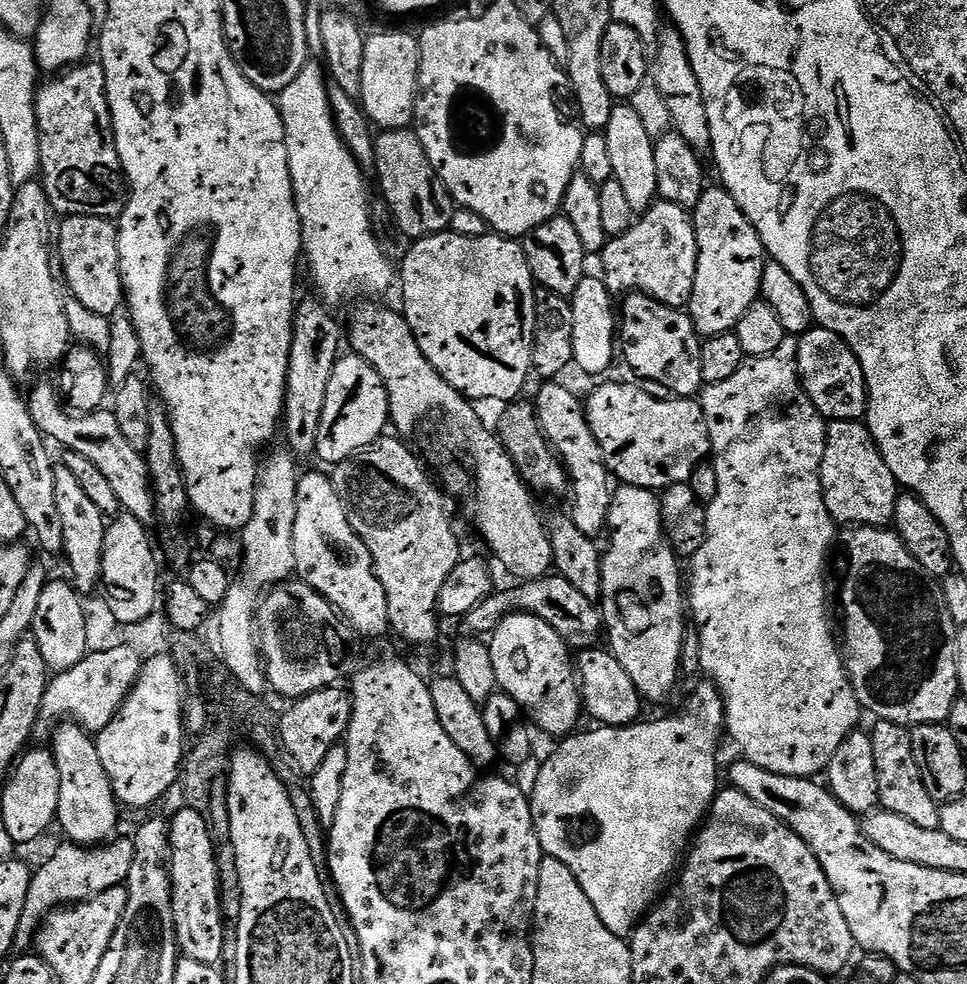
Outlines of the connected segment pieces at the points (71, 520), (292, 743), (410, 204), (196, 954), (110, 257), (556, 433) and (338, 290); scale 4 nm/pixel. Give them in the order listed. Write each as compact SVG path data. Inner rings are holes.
M54 467L54 495L58 501L58 514L62 517L63 555L68 556L68 568L72 571L70 583L80 595L91 595L102 580L106 517L102 510L98 510L98 506L94 506L94 502L90 502L90 497L82 491L82 485L74 479L74 474L70 474L66 467Z
M333 686L301 696L291 705L288 713L279 717L280 738L287 755L298 765L299 771L311 774L322 766L322 758L345 739L348 724L352 721L352 697L343 687Z
M411 127L389 128L376 136L374 171L380 183L380 192L388 203L389 214L397 230L409 236L409 241L415 242L451 229L454 211L452 195L438 178L434 166L430 166L430 158L426 158L419 135Z
M187 806L181 807L176 817L171 817L170 848L172 858L172 909L174 910L174 926L176 927L176 943L179 951L187 959L203 964L219 965L223 958L224 916L220 906L220 878L216 865L216 842L208 832L207 818L198 810Z
M65 216L59 221L54 236L58 268L67 291L72 292L74 298L86 306L86 310L94 310L94 314L107 317L114 314L126 300L118 254L119 233L119 227L107 216Z
M544 382L540 393L534 399L536 417L540 423L542 434L548 439L564 471L570 481L570 497L572 508L570 515L574 526L582 530L582 534L593 538L605 535L608 526L608 515L612 509L612 494L614 491L614 477L609 472L602 446L598 446L598 438L594 438L594 430L590 430L586 404L567 388L564 382Z
M309 62L300 71L298 78L294 78L290 86L278 93L278 107L282 126L286 130L290 178L294 186L296 209L304 239L302 252L306 257L306 264L308 260L309 266L312 267L312 280L321 292L317 293L329 305L336 306L343 296L356 296L360 291L384 292L391 284L393 287L394 264L392 268L379 238L372 233L372 200L368 197L368 184L364 181L365 169L357 162L352 151L344 145L344 140L338 134L330 110L329 87L325 65Z

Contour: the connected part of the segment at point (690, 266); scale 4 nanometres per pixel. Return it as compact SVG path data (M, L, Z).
M657 199L656 203L650 206L650 210L646 210L633 223L630 231L609 239L602 259L602 279L613 297L620 298L630 292L645 292L647 296L653 296L658 302L669 304L672 308L687 309L694 290L694 274L698 270L698 242L692 212L669 200Z

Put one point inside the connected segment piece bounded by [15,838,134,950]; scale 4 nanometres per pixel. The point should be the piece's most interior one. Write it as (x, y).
(76, 872)

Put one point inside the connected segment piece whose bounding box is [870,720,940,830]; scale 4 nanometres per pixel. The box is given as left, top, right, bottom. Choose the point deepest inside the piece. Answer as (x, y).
(901, 791)

